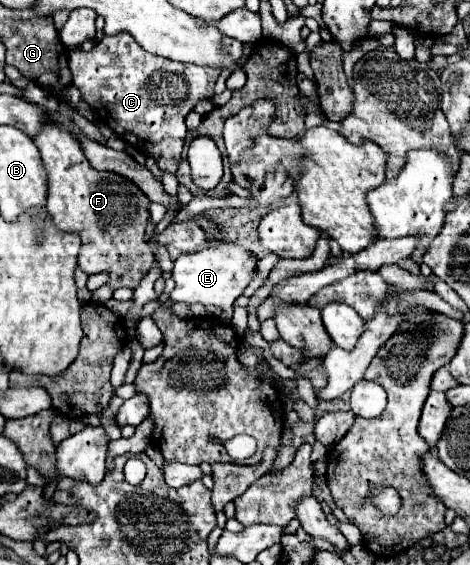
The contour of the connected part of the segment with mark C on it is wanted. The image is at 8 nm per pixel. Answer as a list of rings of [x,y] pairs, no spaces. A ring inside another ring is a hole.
[[[130,33],[106,35],[88,53],[72,51],[68,63],[74,85],[98,117],[134,149],[152,157],[164,173],[176,175],[186,137],[184,119],[198,101],[214,95],[220,69],[150,55]]]

